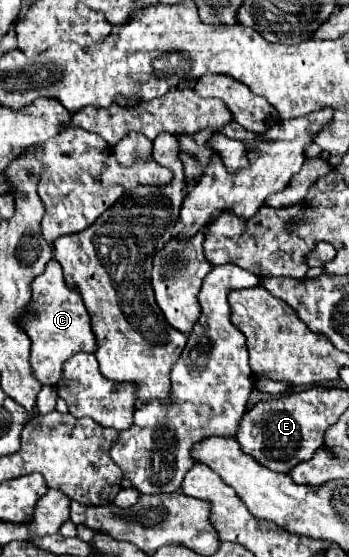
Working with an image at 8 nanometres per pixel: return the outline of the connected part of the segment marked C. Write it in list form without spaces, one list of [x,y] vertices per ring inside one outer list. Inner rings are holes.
[[[54,259],[48,263],[46,271],[42,275],[36,275],[32,281],[32,299],[28,305],[28,311],[18,321],[20,329],[30,337],[32,341],[32,353],[30,363],[34,369],[36,379],[42,385],[54,387],[60,381],[62,365],[68,361],[74,353],[96,351],[96,337],[90,331],[90,315],[76,291],[68,289],[62,277],[62,267]]]

